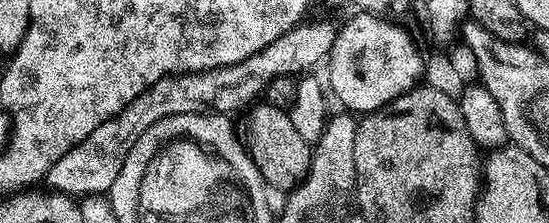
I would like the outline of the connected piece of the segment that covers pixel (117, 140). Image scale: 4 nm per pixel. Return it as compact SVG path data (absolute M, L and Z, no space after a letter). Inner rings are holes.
M303 20L301 25L292 27L292 31L280 35L276 43L264 47L238 65L225 65L204 73L171 75L151 85L124 111L100 123L100 127L96 127L88 139L76 143L76 147L72 147L64 159L56 159L56 163L52 163L46 172L45 184L50 184L47 186L55 193L75 199L109 194L112 183L116 183L120 175L120 167L124 167L128 155L136 147L136 139L140 139L144 131L152 127L152 123L160 123L160 119L177 113L204 113L209 109L233 115L237 109L245 110L251 103L257 102L265 94L266 85L273 77L302 75L313 70L310 69L313 65L321 61L323 64L330 56L332 43L336 43L339 26L330 21L310 20Z

